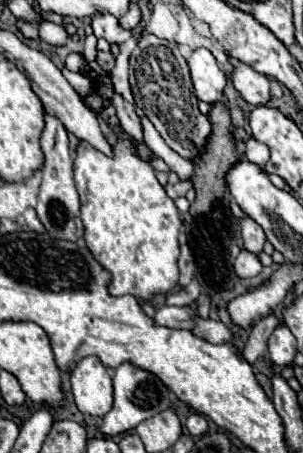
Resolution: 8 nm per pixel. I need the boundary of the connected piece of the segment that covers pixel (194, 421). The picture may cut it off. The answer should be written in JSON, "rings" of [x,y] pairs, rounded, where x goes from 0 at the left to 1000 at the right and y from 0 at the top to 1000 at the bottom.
{"rings":[[[630,914],[617,923],[617,936],[611,940],[617,940],[617,949],[624,949],[630,962],[663,962],[663,958],[683,954],[683,927],[663,914]]]}

